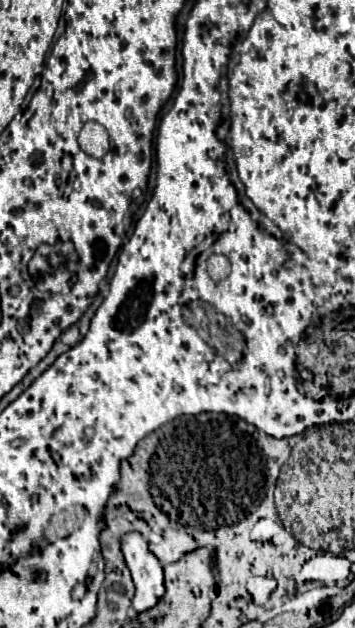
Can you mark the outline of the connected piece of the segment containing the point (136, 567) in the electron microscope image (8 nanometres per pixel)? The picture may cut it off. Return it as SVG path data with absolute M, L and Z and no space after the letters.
M127 532L121 536L121 552L137 588L133 598L133 610L143 612L155 606L165 592L163 568L159 560L149 552L147 542L139 532Z

